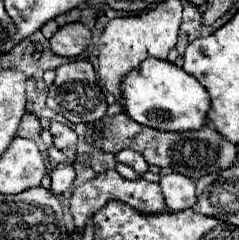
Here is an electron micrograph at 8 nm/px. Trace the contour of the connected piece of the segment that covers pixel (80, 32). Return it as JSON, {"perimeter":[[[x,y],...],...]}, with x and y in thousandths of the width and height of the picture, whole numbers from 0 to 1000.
{"perimeter":[[[289,96],[238,121],[238,138],[205,163],[213,213],[264,238],[322,238],[372,188],[381,129],[347,96]]]}

